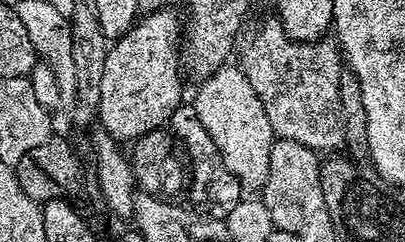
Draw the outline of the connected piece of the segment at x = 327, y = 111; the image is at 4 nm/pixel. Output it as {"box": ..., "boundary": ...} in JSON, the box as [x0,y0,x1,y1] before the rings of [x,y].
{"box":[240,17,344,153],"boundary":[[[270,17],[266,19],[258,28],[254,31],[254,36],[247,41],[246,44],[241,44],[240,55],[242,51],[242,60],[240,60],[240,66],[244,77],[248,77],[248,85],[252,85],[252,89],[256,89],[256,97],[260,97],[260,105],[264,105],[264,114],[268,117],[268,125],[272,125],[275,136],[280,139],[291,139],[292,141],[300,141],[300,145],[308,145],[313,151],[319,153],[325,152],[326,143],[343,142],[343,128],[340,126],[339,115],[341,113],[341,103],[338,100],[338,75],[344,70],[344,60],[342,52],[338,46],[338,40],[334,37],[323,37],[317,39],[315,43],[301,43],[295,39],[290,39],[282,28],[282,22],[276,17]]]}

